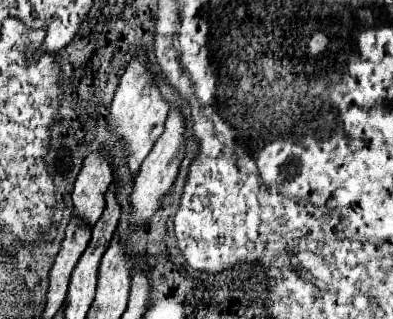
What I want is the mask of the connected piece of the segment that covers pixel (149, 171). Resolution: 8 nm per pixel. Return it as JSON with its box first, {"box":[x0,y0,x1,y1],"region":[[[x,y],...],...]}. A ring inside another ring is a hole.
{"box":[132,108,186,224],"region":[[[178,108],[168,112],[166,124],[164,124],[164,132],[162,136],[156,140],[154,148],[150,150],[150,154],[146,156],[146,160],[140,166],[140,172],[136,176],[136,184],[134,184],[134,192],[132,192],[132,220],[134,224],[146,222],[152,218],[152,214],[158,210],[162,196],[170,190],[170,186],[176,180],[180,162],[184,160],[184,150],[186,150],[186,136],[184,136],[184,116]]]}

